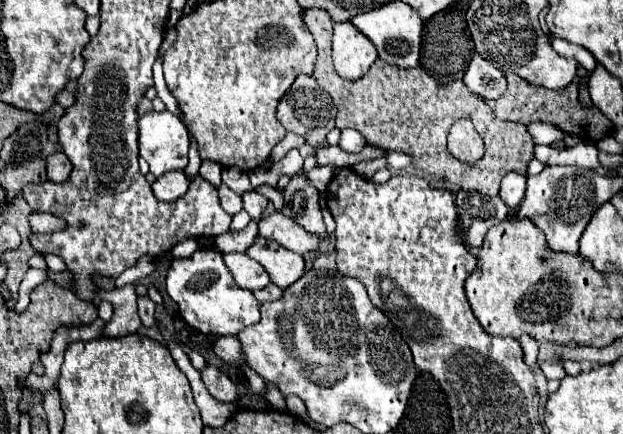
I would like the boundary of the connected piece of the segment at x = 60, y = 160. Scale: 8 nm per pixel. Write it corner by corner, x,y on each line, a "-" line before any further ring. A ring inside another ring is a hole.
53,152
47,156
47,180
63,182
71,174
71,162
63,152

